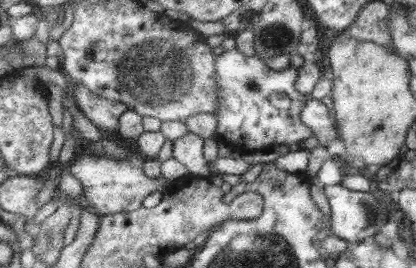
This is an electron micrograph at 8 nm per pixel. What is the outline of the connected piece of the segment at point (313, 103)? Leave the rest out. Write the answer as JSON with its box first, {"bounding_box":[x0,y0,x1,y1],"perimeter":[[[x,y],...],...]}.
{"bounding_box":[303,98,338,147],"perimeter":[[[316,98],[308,100],[303,110],[304,123],[312,128],[313,135],[318,138],[319,144],[326,147],[338,137],[334,119],[329,116],[330,112],[329,101]]]}

